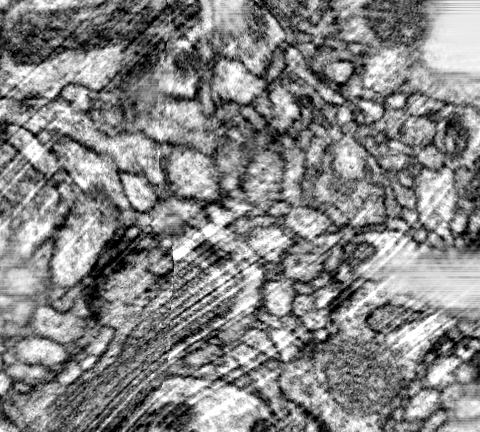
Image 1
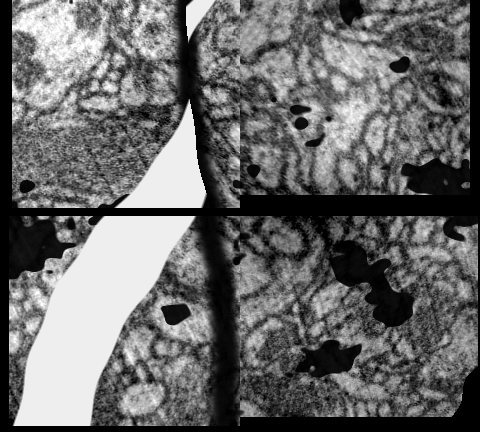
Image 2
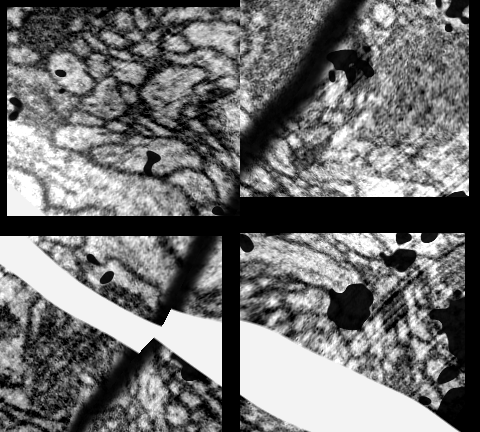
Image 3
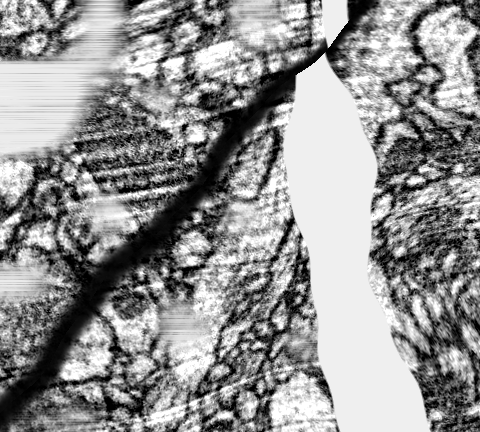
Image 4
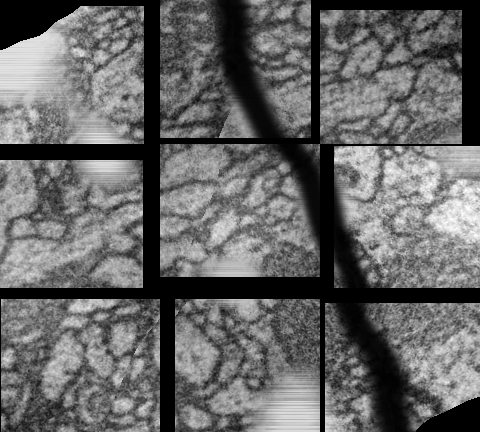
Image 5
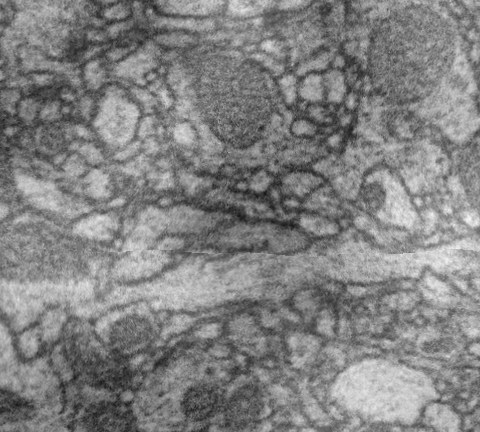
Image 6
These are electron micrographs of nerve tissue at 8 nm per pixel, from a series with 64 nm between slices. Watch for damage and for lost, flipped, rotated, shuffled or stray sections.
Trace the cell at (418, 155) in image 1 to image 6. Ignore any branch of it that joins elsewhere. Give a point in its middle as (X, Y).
(398, 303)

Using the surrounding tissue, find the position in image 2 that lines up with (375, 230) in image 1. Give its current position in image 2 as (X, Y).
(289, 96)

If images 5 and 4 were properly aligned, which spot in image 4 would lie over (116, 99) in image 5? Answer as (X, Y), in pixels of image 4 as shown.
(456, 185)

